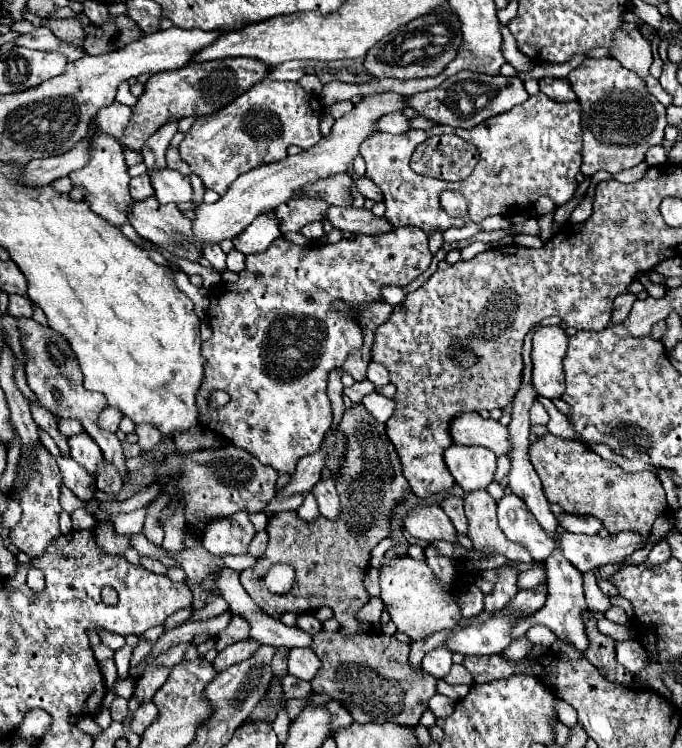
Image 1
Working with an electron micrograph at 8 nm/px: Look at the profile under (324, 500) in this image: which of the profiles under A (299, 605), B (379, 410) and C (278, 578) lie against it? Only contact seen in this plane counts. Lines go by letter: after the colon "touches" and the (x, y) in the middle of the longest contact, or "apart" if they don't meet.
A: touches (339, 505)
B: apart
C: apart

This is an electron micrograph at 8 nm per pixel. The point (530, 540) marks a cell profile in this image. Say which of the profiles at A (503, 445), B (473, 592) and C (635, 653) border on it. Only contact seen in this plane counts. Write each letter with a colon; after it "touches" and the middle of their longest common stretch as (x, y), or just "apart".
A: apart
B: apart
C: apart

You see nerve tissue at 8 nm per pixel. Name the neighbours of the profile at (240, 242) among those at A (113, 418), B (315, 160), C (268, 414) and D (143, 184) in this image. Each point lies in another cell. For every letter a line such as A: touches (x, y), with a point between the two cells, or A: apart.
A: apart
B: touches (252, 221)
C: touches (266, 249)
D: apart

